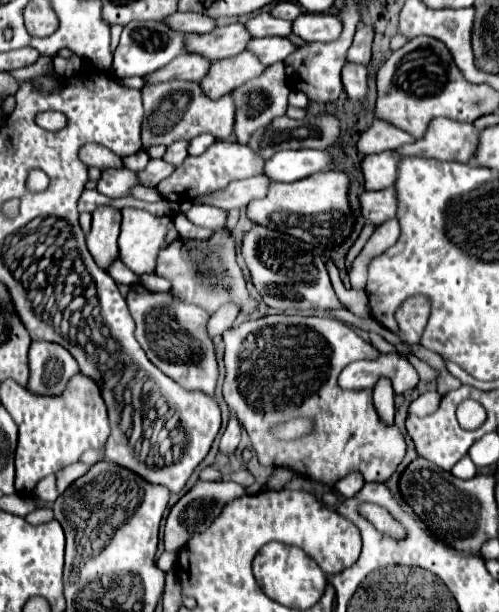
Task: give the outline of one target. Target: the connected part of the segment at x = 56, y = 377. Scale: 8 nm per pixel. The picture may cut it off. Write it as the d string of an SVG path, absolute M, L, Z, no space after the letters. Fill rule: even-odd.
M37 340L29 348L29 390L35 394L61 394L73 374L79 372L75 358L59 344Z

